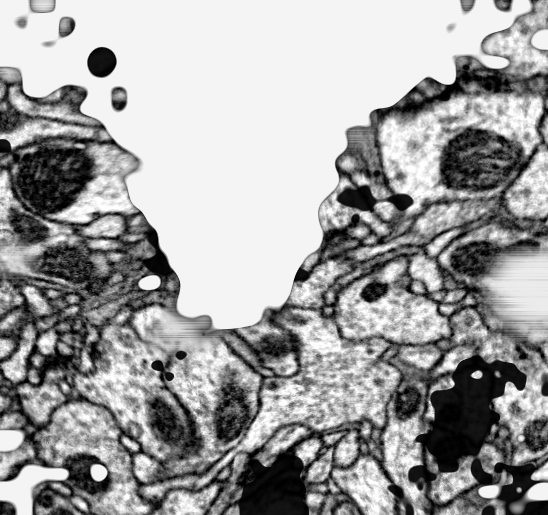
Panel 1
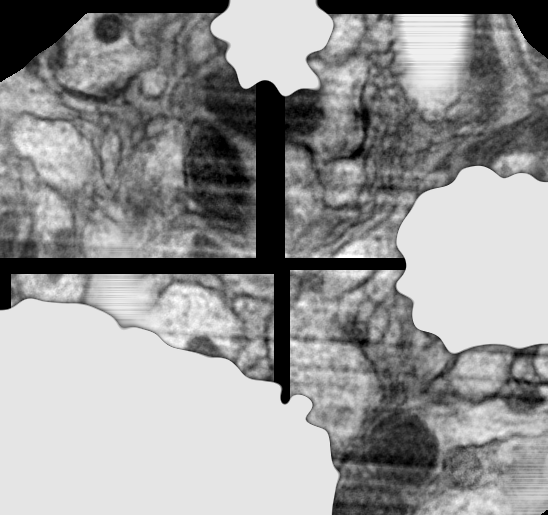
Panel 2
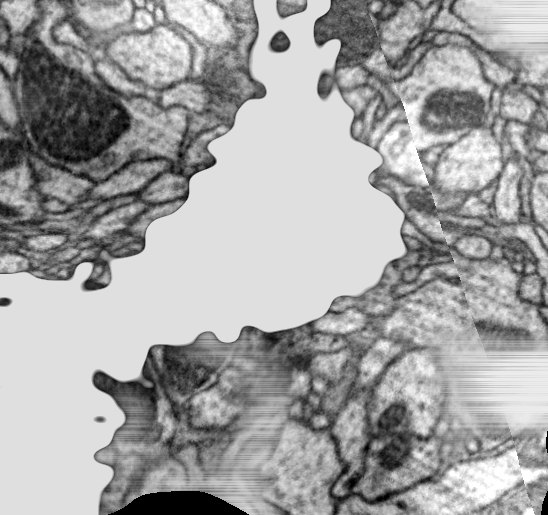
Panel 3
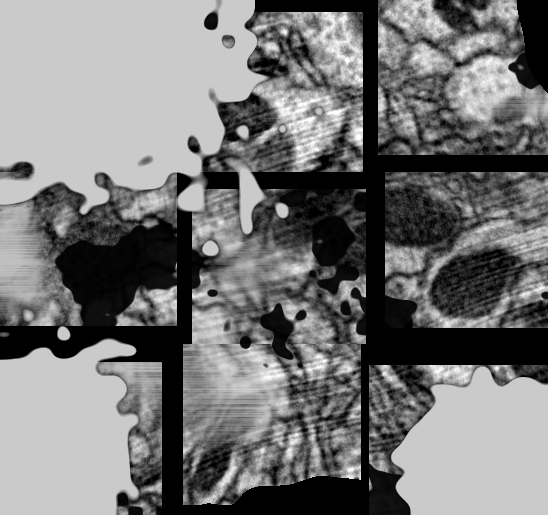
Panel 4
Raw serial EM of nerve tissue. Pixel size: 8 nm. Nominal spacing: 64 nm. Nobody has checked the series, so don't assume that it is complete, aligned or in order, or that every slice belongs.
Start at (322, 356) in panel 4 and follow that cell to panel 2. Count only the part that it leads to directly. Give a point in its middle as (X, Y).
(388, 233)

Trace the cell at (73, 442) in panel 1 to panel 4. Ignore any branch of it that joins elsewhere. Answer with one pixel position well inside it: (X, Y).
(543, 321)

